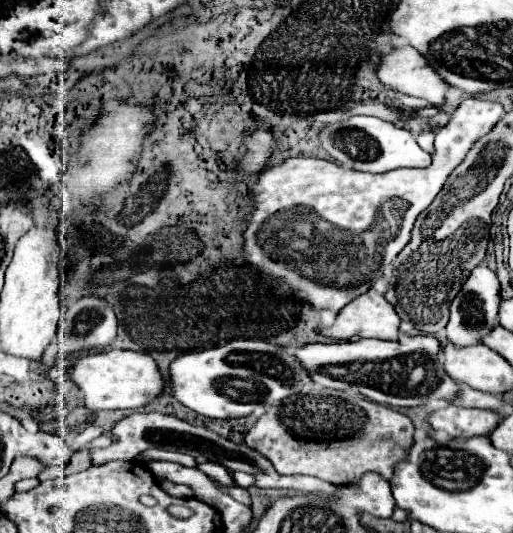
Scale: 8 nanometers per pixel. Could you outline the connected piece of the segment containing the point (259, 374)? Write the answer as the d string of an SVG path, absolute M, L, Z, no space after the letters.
M233 339L225 345L197 351L197 353L185 353L177 357L171 363L171 385L173 385L173 397L181 401L185 407L213 419L231 419L231 417L245 417L255 411L259 411L265 405L275 405L283 401L289 395L303 393L313 387L313 381L307 373L307 369L299 363L299 359L285 351L281 345L259 341L259 339Z

